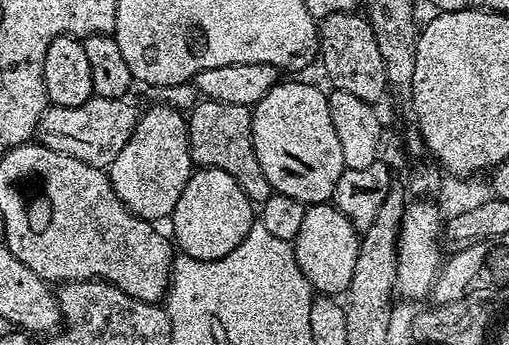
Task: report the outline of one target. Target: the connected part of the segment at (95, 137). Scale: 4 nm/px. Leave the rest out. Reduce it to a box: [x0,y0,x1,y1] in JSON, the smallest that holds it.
[38,96,140,168]

